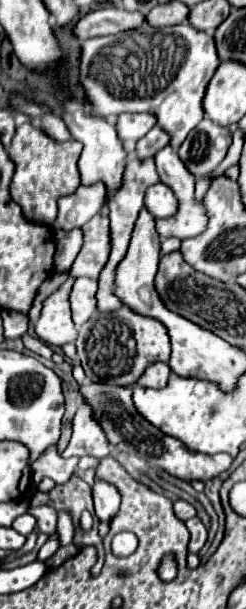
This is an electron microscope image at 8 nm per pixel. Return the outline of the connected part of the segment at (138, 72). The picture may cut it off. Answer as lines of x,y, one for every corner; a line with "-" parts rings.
189,22
167,28
143,24
129,32
89,38
81,48
81,84
87,94
89,112
97,116
151,112
157,116
157,124
171,134
175,150
205,116
205,88
221,60
213,46
213,36
195,30

